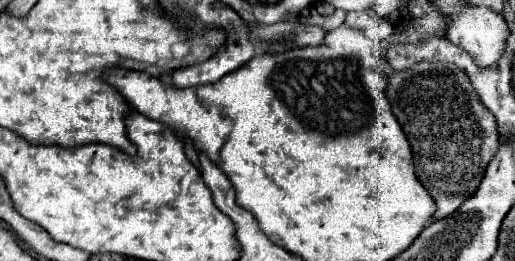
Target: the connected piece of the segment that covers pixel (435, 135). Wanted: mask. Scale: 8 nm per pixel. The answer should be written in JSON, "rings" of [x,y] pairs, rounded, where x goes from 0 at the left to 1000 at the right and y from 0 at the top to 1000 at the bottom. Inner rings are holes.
{"rings":[[[816,234],[784,272],[761,272],[750,249],[746,280],[757,303],[753,379],[761,433],[800,563],[808,678],[847,778],[839,847],[854,847],[878,824],[928,724],[944,632],[967,571],[963,456],[936,402],[901,264],[854,249],[854,234]]]}

